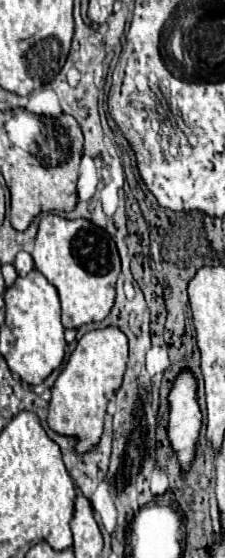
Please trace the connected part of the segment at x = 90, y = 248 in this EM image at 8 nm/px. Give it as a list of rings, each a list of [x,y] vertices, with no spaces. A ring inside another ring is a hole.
[[[55,214],[43,216],[43,220],[39,224],[37,238],[33,242],[31,256],[33,256],[35,268],[59,292],[59,298],[61,298],[61,322],[63,322],[65,328],[79,328],[83,324],[105,320],[105,316],[113,308],[115,282],[117,282],[119,272],[121,272],[121,262],[119,262],[115,242],[109,238],[109,234],[103,228],[93,226],[89,220],[65,220],[65,218],[55,216]]]

